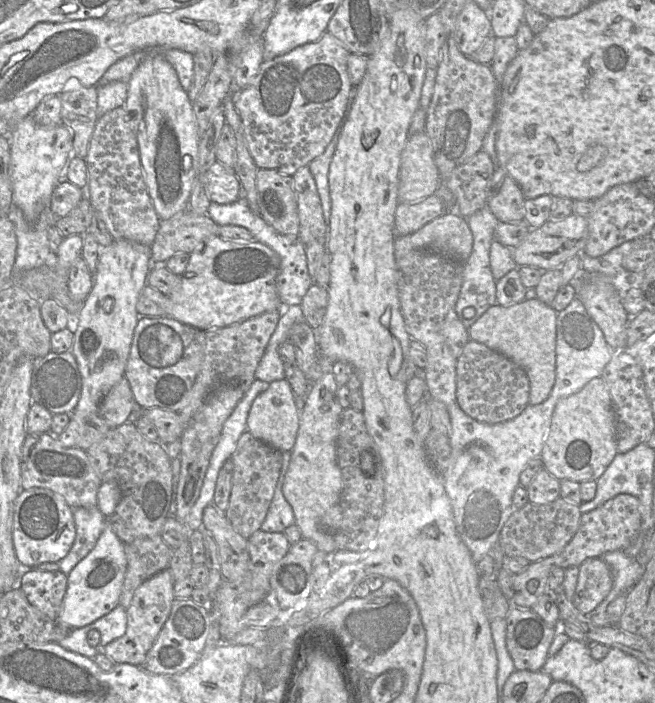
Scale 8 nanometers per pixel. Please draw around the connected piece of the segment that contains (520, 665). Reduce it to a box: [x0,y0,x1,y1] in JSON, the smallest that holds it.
[506,606,555,671]

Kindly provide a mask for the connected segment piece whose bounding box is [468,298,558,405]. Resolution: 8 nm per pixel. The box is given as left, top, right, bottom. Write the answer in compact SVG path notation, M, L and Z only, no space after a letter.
M538 298L524 299L508 307L499 304L490 307L468 329L470 340L501 353L525 370L530 382L530 405L545 401L555 384L557 313Z

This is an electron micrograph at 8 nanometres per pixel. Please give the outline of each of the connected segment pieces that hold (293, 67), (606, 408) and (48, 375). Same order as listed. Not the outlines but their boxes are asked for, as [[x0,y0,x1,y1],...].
[[229,31,353,177],[540,376,617,480],[30,351,81,415]]

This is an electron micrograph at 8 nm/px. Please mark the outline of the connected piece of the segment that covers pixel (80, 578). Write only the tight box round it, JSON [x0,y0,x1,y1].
[57,523,126,629]

